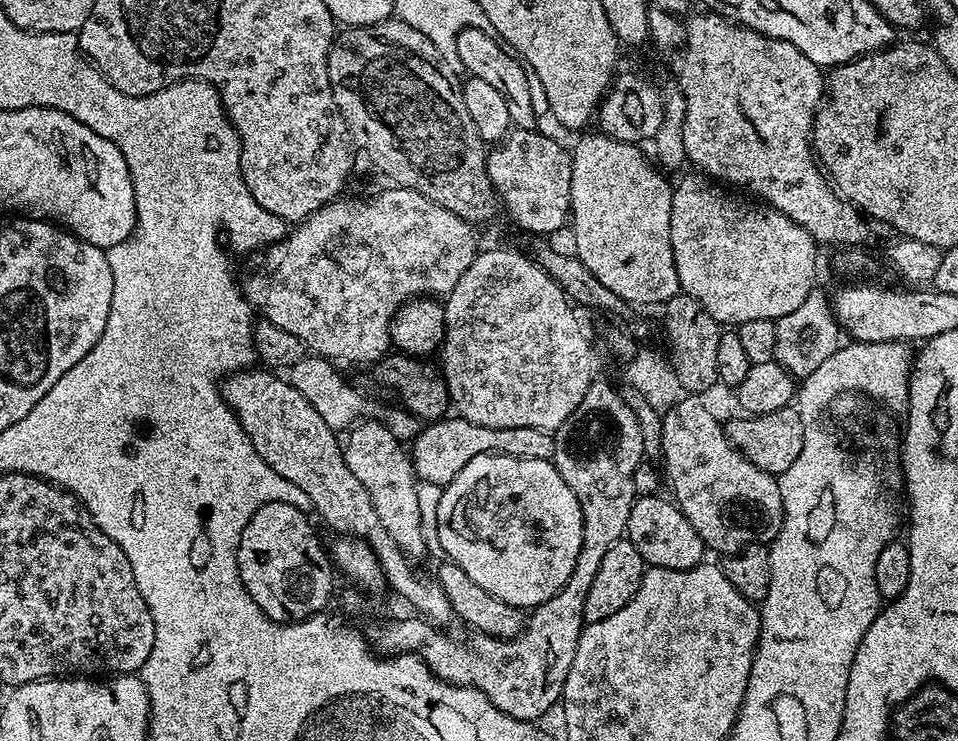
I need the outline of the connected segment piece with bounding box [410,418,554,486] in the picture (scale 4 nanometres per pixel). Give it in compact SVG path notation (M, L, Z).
M441 418L425 423L420 433L410 444L412 469L416 471L417 481L425 484L449 484L473 458L482 454L498 454L510 458L530 458L531 460L551 460L554 442L553 433L534 426L518 426L517 428L491 428L478 426L463 418L448 420Z

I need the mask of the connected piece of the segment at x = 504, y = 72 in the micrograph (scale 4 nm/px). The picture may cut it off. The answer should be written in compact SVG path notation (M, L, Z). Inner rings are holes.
M473 28L462 30L462 34L458 34L456 39L455 59L460 60L468 76L482 78L482 82L494 86L494 90L502 94L502 98L506 100L506 110L510 112L510 118L516 128L532 130L537 127L536 108L532 105L534 84L530 79L529 69L495 35Z

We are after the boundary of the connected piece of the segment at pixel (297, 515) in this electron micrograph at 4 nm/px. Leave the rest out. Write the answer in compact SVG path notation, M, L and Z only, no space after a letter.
M270 502L262 506L254 514L254 518L250 518L250 522L246 522L242 538L238 542L238 574L244 588L269 619L277 620L281 624L299 624L311 616L323 613L328 599L332 596L334 565L326 548L320 545L308 519L306 513L286 502Z

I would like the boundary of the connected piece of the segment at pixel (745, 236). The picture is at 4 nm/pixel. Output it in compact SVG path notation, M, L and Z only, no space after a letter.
M689 171L689 176L684 176L680 181L675 181L672 190L672 201L670 202L670 246L674 250L674 266L678 270L678 282L680 283L680 292L683 295L694 298L708 311L717 324L721 326L739 326L742 322L754 322L755 320L771 320L773 322L780 320L784 315L790 314L806 301L806 296L810 294L816 280L816 251L818 245L812 239L806 230L802 230L793 220L786 218L778 210L768 207L763 202L753 202L751 199L735 200L731 196L731 191L725 190L719 183L713 182L709 177L701 174L699 171Z

